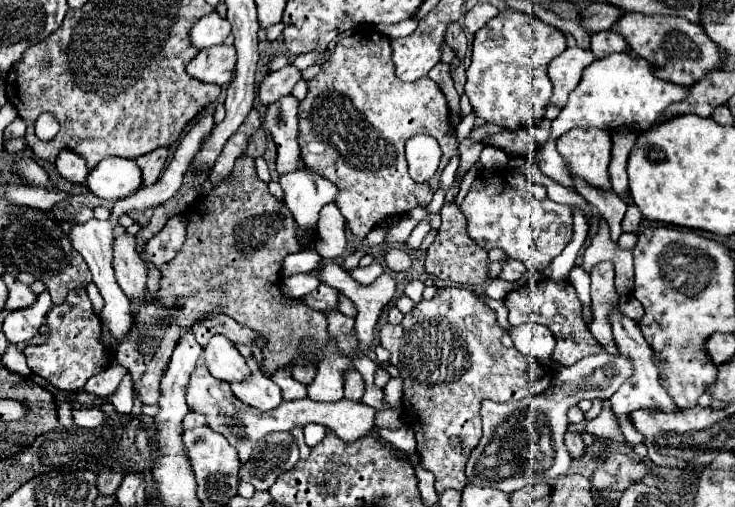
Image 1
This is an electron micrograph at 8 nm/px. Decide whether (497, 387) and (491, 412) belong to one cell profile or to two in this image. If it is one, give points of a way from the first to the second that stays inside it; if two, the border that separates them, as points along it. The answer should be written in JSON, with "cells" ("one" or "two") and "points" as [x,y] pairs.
{"cells":"two","points":[[481,438],[483,435],[483,425],[480,415],[480,407],[483,398],[489,398],[489,400],[498,403],[520,401],[520,399],[523,399]]}

